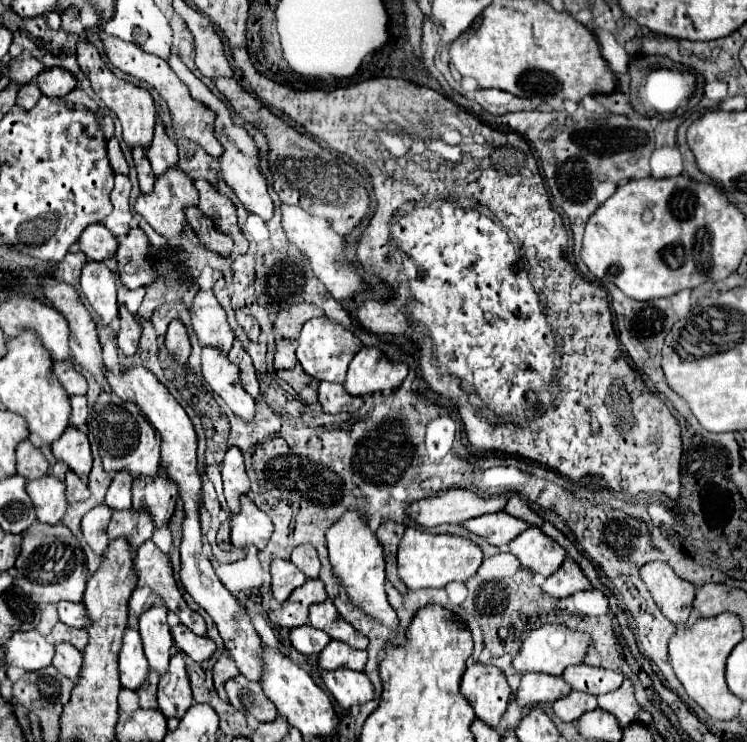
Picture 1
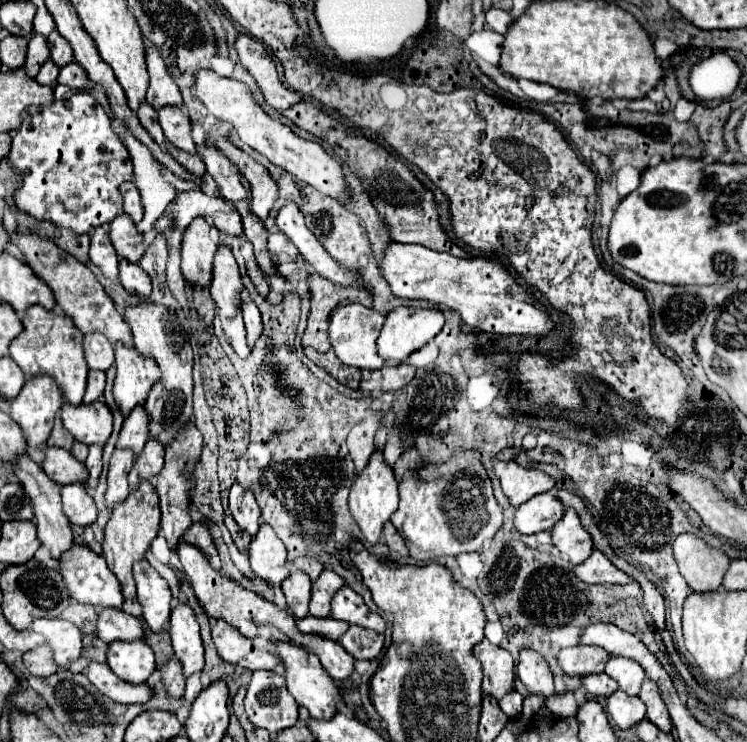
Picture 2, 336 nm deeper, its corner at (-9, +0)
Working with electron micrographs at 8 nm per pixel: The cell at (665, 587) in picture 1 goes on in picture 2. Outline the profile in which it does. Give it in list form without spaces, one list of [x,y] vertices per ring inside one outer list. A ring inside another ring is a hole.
[[[682,533],[674,541],[674,559],[690,591],[708,593],[722,585],[722,577],[730,565],[730,559],[706,545],[702,539],[690,533]]]

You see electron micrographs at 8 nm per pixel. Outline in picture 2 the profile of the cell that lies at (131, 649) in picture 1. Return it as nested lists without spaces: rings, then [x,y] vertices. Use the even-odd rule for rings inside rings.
[[[142,639],[110,643],[108,665],[122,681],[130,683],[146,683],[156,669],[154,651]]]

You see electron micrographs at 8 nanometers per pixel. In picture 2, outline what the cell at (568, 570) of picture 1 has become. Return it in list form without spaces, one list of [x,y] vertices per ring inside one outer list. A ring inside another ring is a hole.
[[[592,551],[592,555],[574,567],[574,575],[590,585],[606,585],[606,583],[630,583],[632,579],[622,573],[620,569],[616,569],[608,557],[600,551]]]

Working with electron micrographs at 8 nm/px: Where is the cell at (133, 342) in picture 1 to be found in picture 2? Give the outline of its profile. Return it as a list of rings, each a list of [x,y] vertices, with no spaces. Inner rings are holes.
[[[124,259],[120,261],[120,283],[130,295],[138,295],[142,301],[150,297],[150,291],[152,291],[150,277],[138,265],[128,263]]]

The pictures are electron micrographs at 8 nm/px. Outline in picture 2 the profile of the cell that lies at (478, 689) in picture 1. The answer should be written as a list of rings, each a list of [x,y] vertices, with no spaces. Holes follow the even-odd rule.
[[[484,639],[474,647],[474,657],[482,663],[486,675],[486,695],[492,695],[500,701],[506,693],[514,691],[514,659],[506,649],[496,647]]]

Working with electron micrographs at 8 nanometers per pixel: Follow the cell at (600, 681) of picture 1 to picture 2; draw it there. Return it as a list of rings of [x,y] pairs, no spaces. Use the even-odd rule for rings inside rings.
[[[610,657],[610,661],[606,663],[606,675],[618,681],[620,689],[628,695],[638,695],[638,689],[646,677],[646,673],[636,661],[624,657]]]

